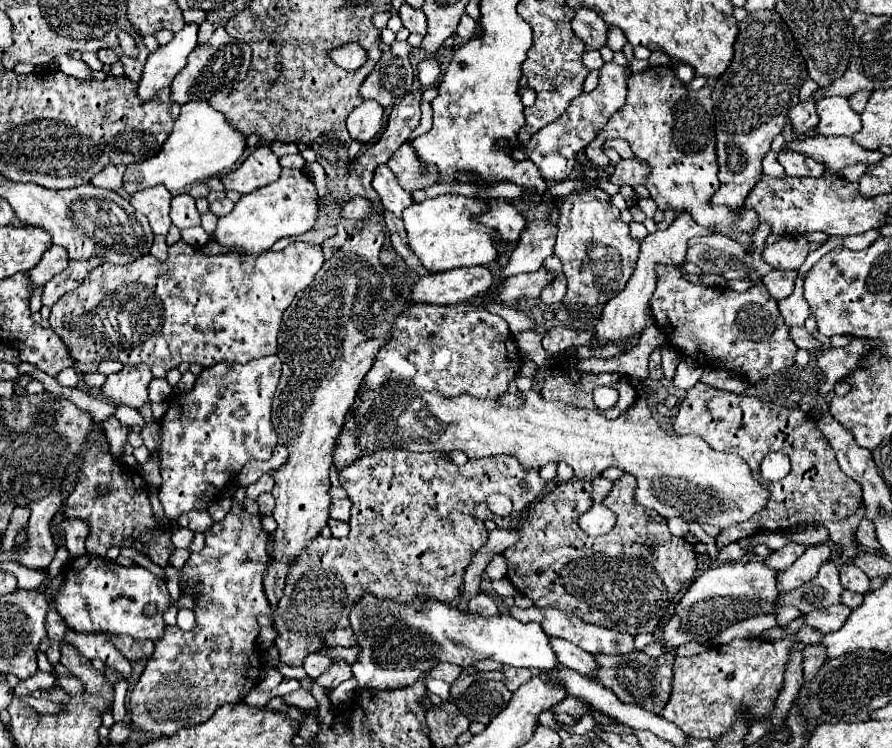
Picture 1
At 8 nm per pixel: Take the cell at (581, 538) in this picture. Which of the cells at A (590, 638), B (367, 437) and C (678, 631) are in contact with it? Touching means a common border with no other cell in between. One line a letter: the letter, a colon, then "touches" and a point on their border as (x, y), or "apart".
A: touches (584, 621)
B: touches (641, 503)
C: touches (664, 622)

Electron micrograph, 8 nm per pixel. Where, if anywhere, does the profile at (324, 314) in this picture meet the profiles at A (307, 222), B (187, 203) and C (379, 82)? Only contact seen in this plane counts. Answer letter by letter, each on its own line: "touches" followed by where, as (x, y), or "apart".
A: apart
B: apart
C: touches (400, 99)

